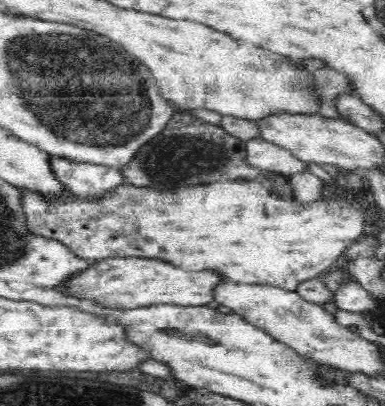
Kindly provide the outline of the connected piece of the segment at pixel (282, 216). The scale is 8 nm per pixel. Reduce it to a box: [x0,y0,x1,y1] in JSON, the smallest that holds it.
[16,179,365,292]

